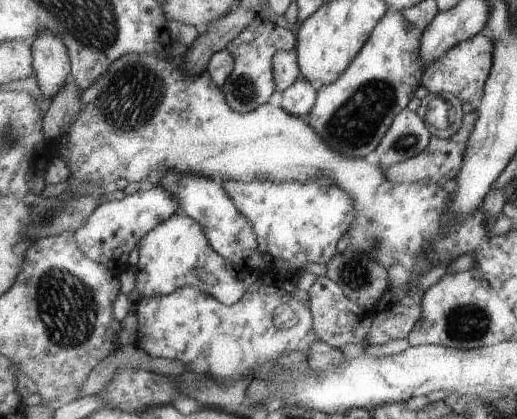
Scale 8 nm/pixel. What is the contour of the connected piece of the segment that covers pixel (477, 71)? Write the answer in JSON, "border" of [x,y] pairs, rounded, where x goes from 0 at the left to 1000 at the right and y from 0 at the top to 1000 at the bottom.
{"border":[[[940,64],[936,74],[915,91],[878,110],[841,148],[824,153],[818,174],[818,205],[845,227],[874,224],[896,246],[909,246],[925,255],[938,229],[938,203],[954,160],[956,115],[954,79]]]}

